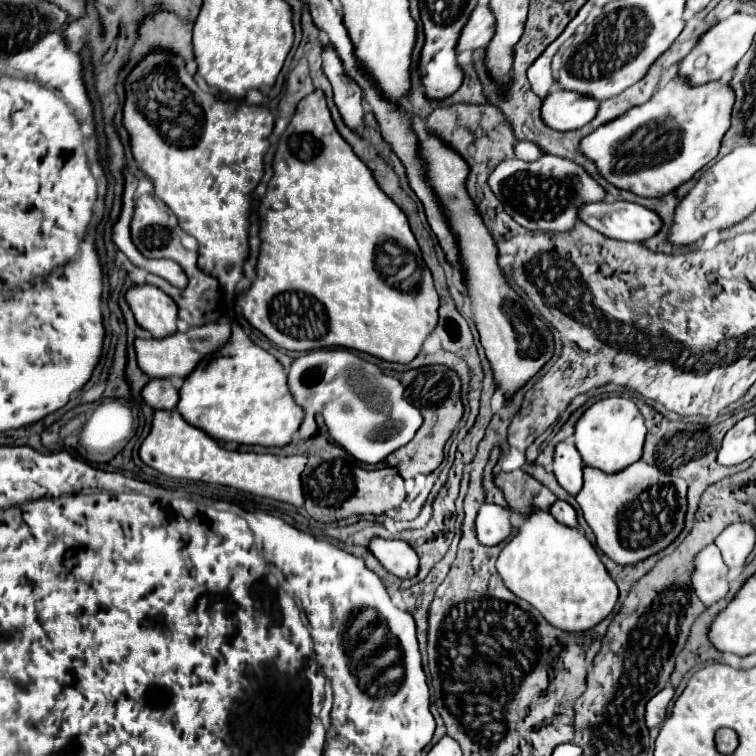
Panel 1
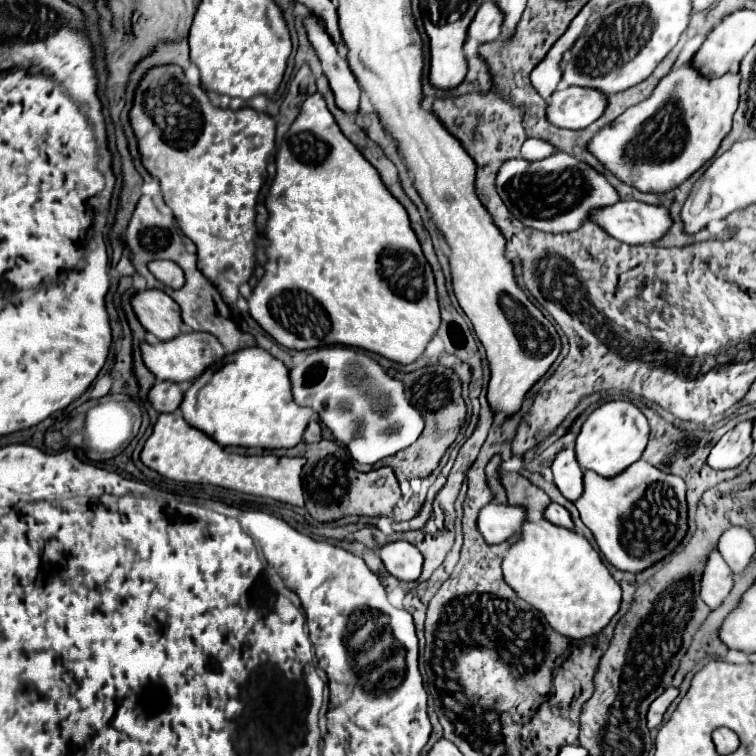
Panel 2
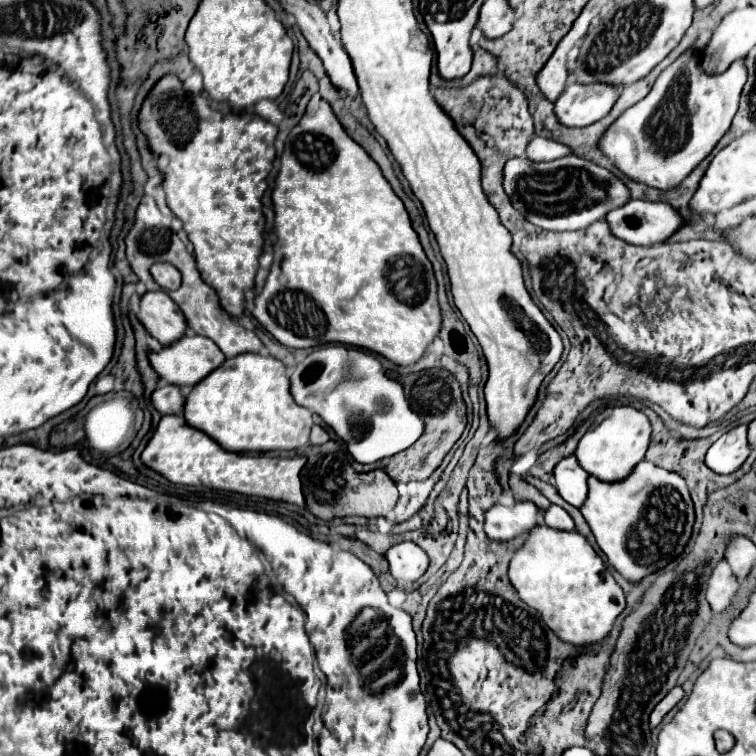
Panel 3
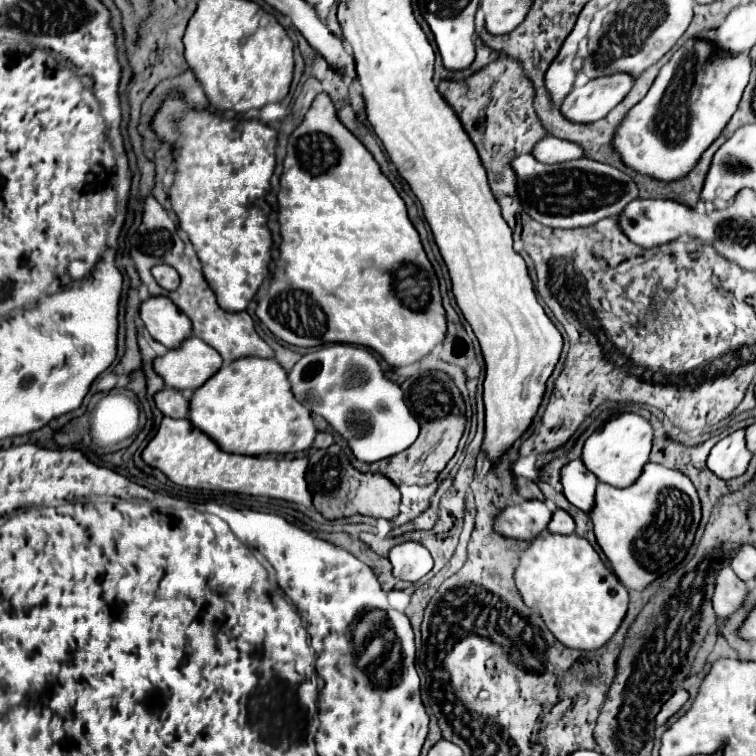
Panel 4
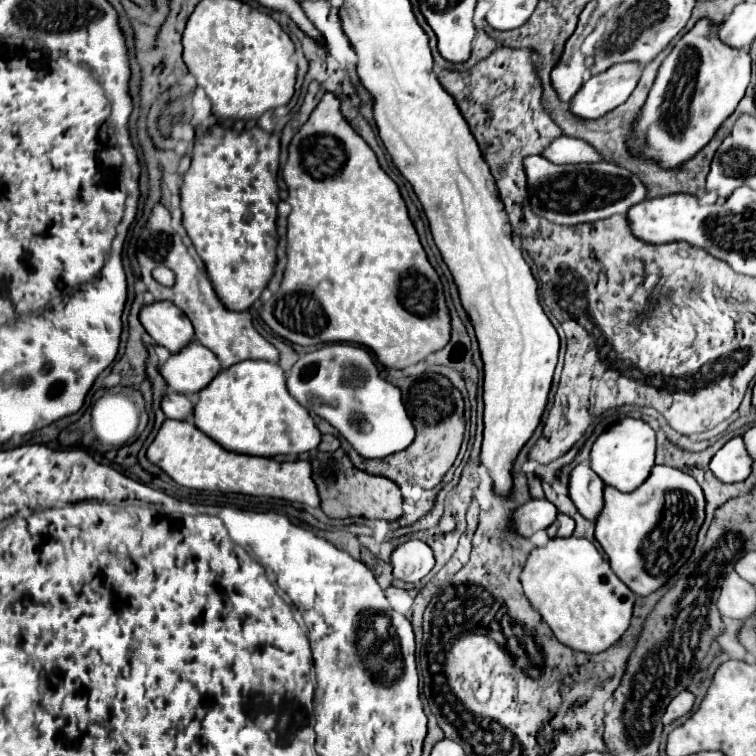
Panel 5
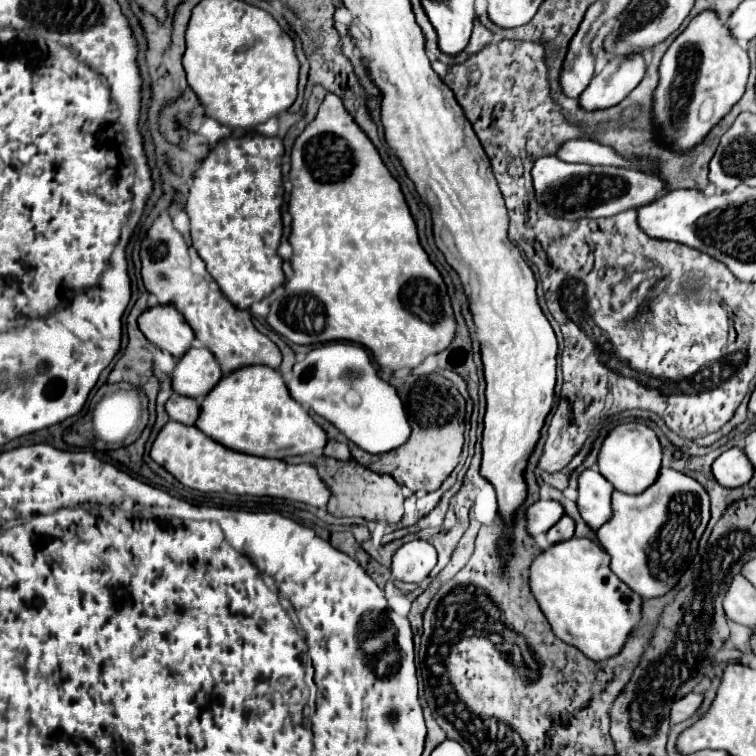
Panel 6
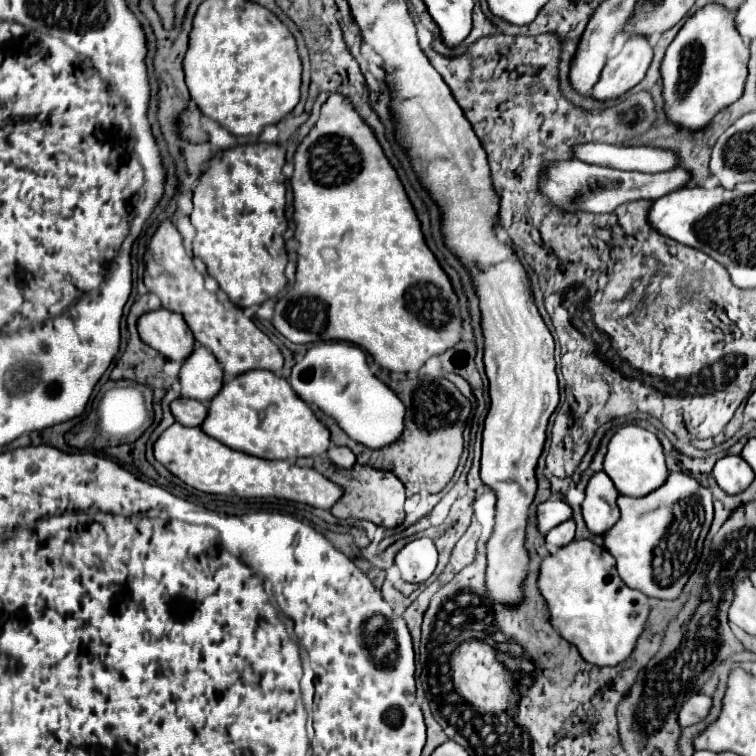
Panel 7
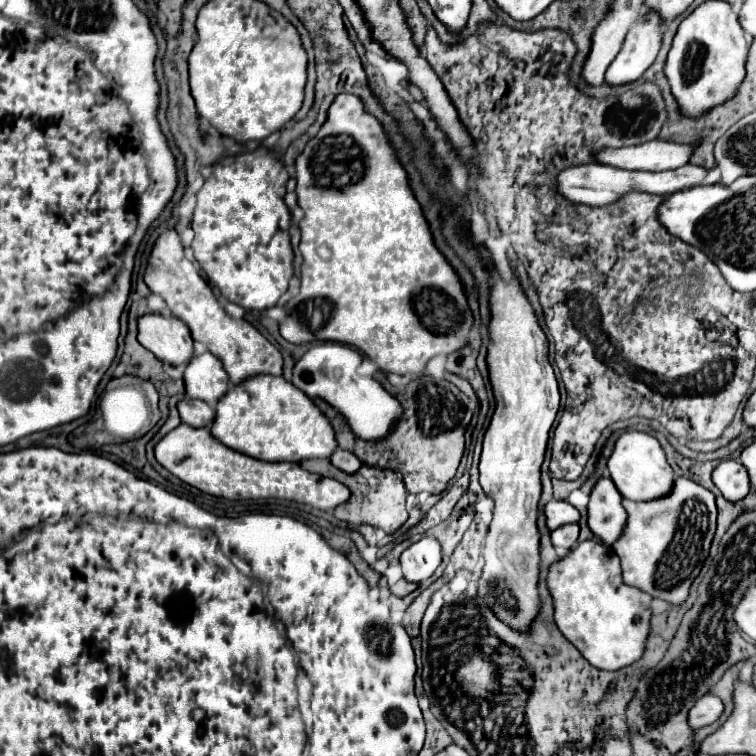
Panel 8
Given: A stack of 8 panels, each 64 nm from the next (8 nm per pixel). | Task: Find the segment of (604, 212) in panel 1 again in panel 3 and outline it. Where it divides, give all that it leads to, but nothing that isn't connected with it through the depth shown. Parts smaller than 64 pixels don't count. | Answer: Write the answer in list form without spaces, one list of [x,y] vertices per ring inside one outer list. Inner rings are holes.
[[[630,200],[624,206],[608,212],[606,220],[614,236],[620,236],[624,242],[636,244],[636,246],[654,246],[654,244],[666,242],[672,234],[676,234],[686,224],[684,218],[670,204],[646,202],[646,200]]]

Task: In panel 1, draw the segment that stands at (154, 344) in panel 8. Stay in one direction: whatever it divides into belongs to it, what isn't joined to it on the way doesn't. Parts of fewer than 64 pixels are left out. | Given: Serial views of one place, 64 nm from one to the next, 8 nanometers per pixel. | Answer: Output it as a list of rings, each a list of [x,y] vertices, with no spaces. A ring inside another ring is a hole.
[[[150,284],[134,286],[126,294],[126,302],[134,312],[138,326],[148,330],[152,338],[164,338],[176,332],[178,308],[160,288]]]

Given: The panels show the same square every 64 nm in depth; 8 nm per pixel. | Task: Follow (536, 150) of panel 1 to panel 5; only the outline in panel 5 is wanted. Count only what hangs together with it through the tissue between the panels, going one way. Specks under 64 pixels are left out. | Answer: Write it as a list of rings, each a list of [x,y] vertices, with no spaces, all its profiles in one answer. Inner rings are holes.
[[[570,136],[556,138],[542,154],[554,164],[580,164],[580,162],[604,162],[604,156],[596,152],[588,142]]]

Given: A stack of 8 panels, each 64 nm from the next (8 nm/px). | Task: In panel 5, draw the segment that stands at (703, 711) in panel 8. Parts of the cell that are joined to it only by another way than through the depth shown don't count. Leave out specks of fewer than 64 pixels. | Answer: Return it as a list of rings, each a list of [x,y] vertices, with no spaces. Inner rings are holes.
[[[680,692],[680,694],[668,704],[662,722],[664,722],[664,724],[672,724],[674,720],[686,716],[686,714],[692,710],[692,706],[694,706],[694,694],[692,694],[692,692]]]

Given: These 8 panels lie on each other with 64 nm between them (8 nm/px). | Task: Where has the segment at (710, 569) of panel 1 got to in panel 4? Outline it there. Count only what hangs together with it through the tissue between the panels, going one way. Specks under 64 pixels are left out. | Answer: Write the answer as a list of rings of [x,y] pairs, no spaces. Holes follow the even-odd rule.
[[[732,568],[720,570],[720,574],[716,578],[716,590],[714,590],[714,596],[712,596],[716,616],[718,618],[732,616],[734,612],[738,612],[742,608],[742,604],[746,602],[746,596],[748,596],[748,588],[732,572]]]

